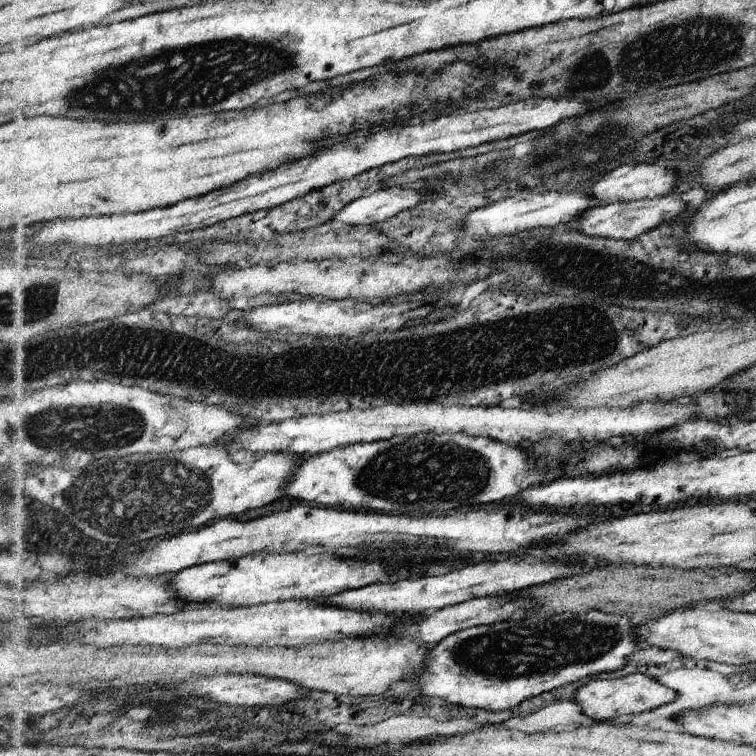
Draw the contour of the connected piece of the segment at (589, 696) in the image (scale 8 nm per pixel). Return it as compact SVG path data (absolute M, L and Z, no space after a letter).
M635 673L618 679L603 680L594 677L575 693L575 701L582 712L597 722L616 720L620 716L640 715L658 707L673 703L678 693L658 679L645 673Z

